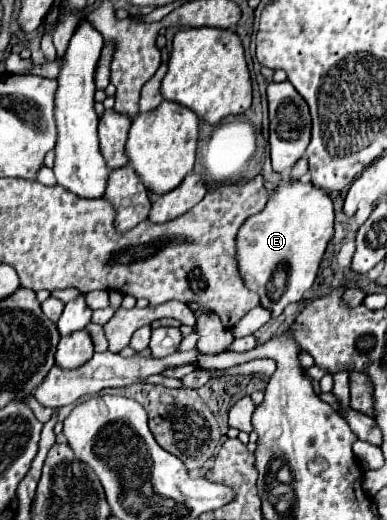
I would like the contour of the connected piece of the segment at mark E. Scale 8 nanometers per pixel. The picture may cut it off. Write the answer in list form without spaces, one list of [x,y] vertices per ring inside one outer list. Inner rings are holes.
[[[284,180],[272,192],[266,208],[260,214],[250,216],[242,224],[238,232],[240,274],[244,278],[244,284],[260,296],[260,306],[272,312],[272,318],[280,316],[288,304],[300,302],[304,292],[312,288],[326,244],[334,234],[332,222],[334,208],[330,196],[326,196],[320,188],[312,186],[310,182]],[[282,264],[286,266],[288,272],[286,290],[280,296],[280,300],[272,302],[268,298],[266,284],[272,280],[272,274]]]

